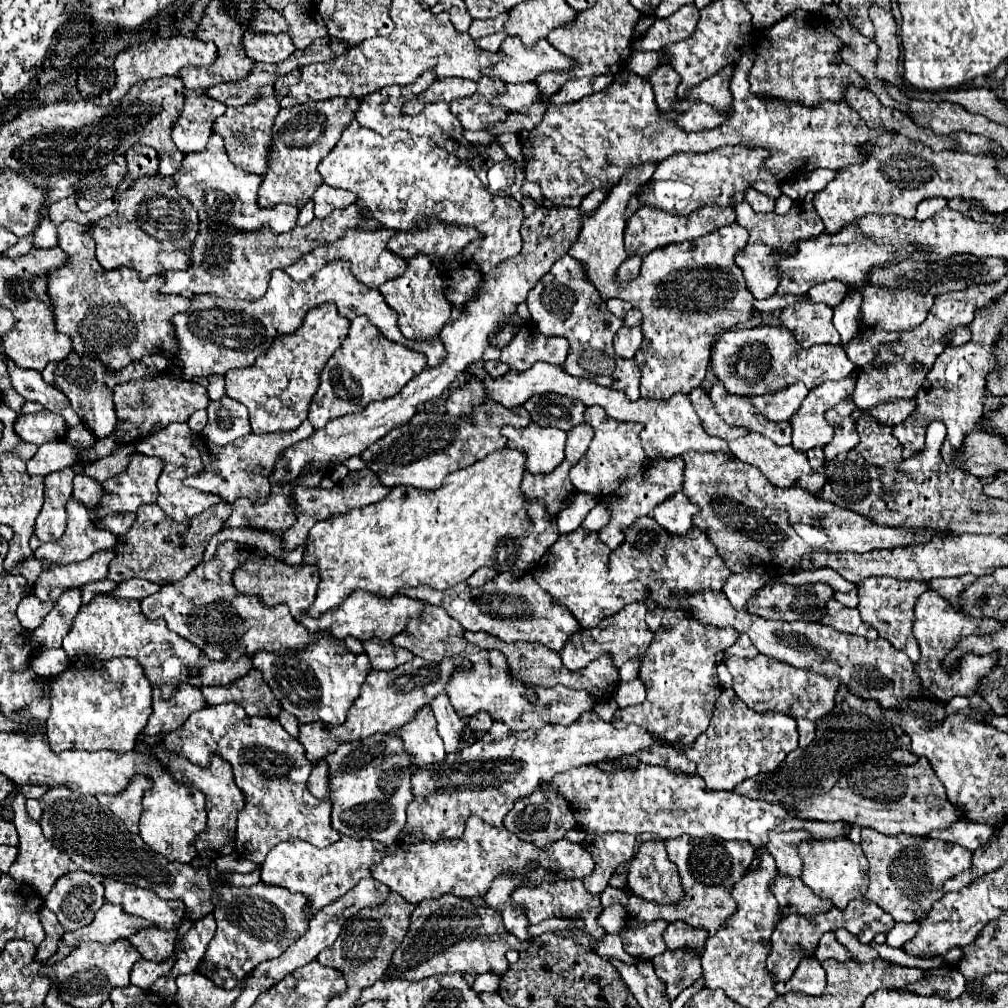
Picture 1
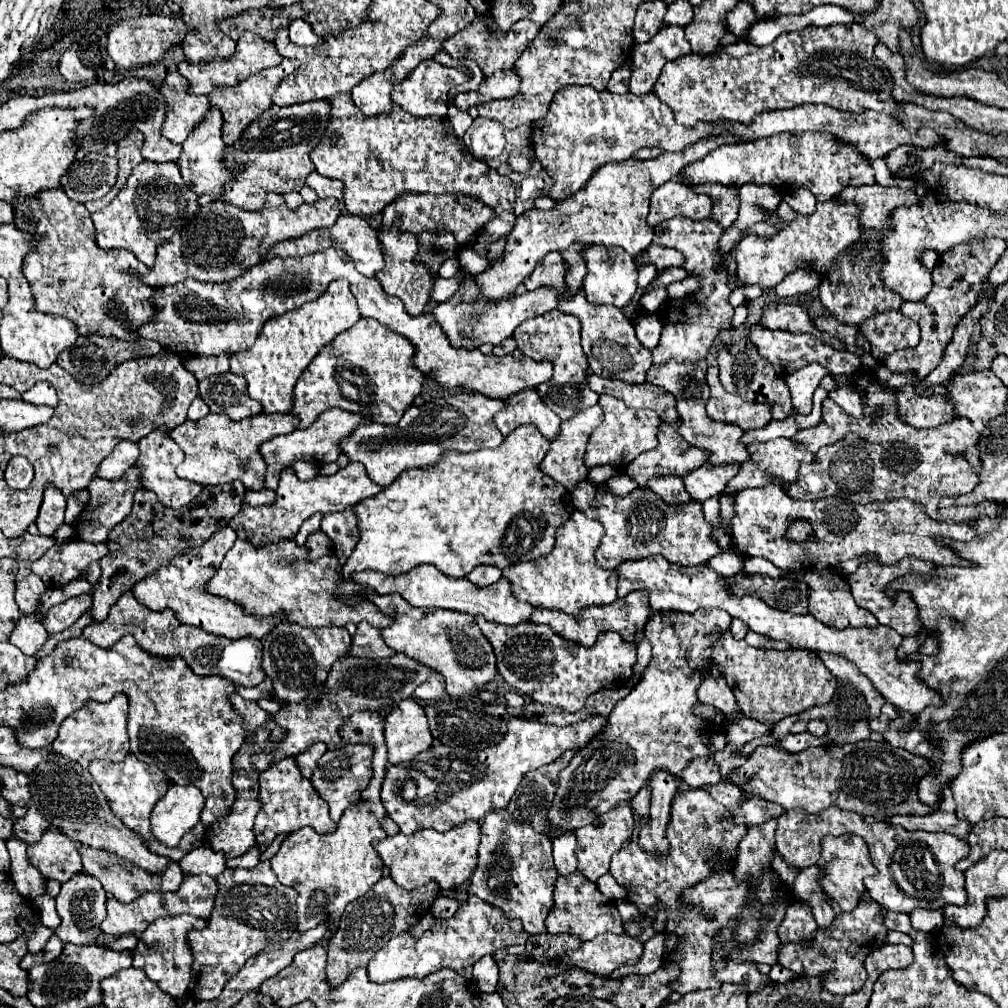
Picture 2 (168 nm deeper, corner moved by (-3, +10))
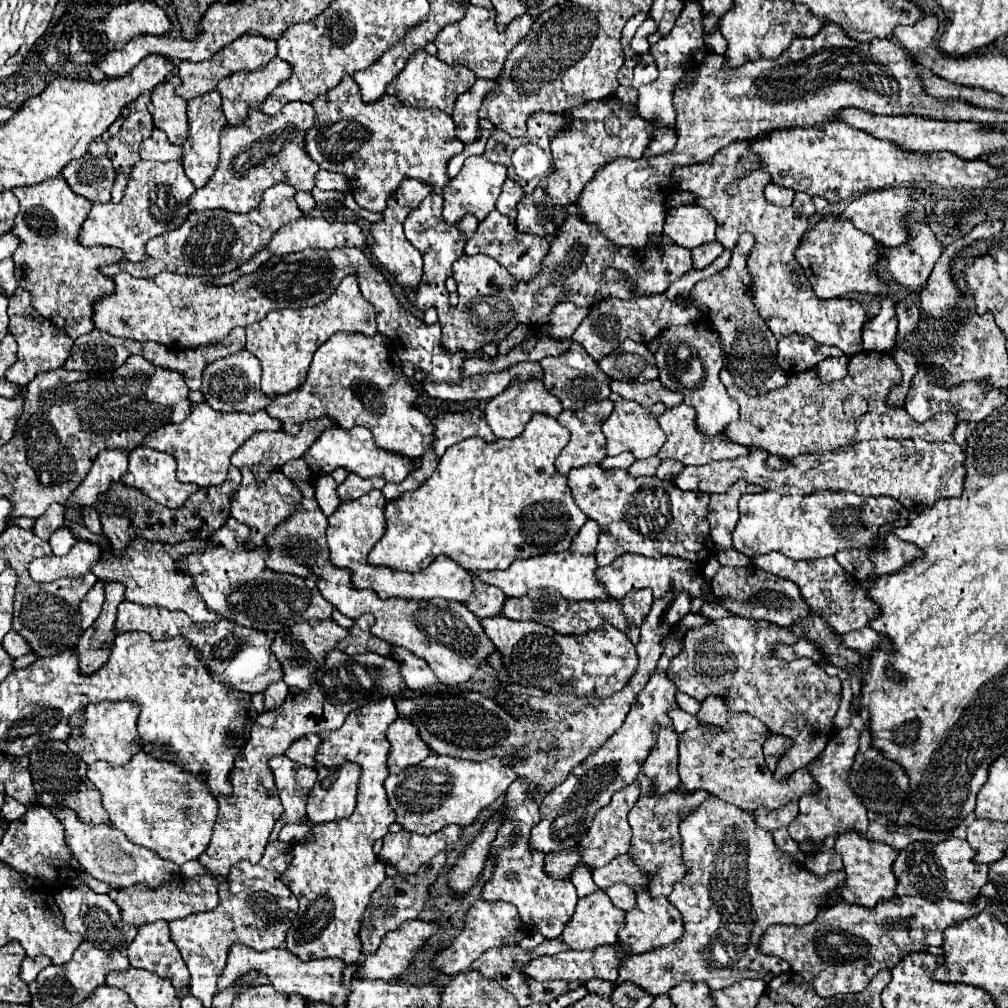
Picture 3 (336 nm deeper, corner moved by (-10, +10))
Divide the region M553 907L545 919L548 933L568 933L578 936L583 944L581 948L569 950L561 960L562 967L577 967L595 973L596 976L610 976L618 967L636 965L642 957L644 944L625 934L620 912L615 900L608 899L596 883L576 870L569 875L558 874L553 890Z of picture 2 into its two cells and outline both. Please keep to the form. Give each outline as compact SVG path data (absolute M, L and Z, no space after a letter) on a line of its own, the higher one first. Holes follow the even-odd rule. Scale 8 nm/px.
M576 870L569 875L558 874L553 890L553 907L545 919L545 927L548 933L568 933L578 936L583 942L590 941L604 933L625 934L620 912L616 908L615 900L608 899L596 883L589 881L585 875Z
M604 933L583 942L581 948L569 950L561 963L562 967L577 967L596 976L610 976L618 967L636 965L644 947L627 934Z

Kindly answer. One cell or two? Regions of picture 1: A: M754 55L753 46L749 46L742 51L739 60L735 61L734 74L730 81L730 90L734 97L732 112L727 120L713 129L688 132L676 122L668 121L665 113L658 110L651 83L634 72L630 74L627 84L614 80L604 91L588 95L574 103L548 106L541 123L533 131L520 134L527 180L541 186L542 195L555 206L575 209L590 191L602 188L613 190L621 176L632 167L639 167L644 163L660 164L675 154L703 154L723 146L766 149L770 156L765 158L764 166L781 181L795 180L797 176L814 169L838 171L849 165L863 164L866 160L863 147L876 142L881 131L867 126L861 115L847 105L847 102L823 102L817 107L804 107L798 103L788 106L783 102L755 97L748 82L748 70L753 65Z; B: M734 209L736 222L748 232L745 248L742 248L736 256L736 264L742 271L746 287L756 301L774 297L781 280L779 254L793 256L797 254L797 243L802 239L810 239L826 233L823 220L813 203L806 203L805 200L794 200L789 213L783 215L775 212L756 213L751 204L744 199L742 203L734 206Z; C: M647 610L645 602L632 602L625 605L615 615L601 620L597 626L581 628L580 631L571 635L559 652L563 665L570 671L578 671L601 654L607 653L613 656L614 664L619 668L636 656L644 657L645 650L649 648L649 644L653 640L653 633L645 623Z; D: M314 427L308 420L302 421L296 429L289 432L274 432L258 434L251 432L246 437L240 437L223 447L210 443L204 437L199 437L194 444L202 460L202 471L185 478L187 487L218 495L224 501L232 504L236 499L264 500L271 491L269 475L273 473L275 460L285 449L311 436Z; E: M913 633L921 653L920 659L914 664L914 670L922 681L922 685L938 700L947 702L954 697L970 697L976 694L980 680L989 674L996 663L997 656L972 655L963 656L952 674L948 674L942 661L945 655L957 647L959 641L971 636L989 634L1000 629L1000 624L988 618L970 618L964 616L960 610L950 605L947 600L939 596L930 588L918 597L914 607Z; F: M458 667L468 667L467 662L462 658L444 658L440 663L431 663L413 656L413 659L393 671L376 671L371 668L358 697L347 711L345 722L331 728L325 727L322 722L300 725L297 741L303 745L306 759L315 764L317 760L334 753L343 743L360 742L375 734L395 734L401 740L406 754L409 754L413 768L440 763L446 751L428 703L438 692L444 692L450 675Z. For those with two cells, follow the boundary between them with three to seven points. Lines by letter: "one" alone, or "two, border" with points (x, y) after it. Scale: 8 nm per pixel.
A: one
B: one
C: one
D: one
E: one
F: two, border (427, 706), (421, 706), (407, 722), (393, 733)

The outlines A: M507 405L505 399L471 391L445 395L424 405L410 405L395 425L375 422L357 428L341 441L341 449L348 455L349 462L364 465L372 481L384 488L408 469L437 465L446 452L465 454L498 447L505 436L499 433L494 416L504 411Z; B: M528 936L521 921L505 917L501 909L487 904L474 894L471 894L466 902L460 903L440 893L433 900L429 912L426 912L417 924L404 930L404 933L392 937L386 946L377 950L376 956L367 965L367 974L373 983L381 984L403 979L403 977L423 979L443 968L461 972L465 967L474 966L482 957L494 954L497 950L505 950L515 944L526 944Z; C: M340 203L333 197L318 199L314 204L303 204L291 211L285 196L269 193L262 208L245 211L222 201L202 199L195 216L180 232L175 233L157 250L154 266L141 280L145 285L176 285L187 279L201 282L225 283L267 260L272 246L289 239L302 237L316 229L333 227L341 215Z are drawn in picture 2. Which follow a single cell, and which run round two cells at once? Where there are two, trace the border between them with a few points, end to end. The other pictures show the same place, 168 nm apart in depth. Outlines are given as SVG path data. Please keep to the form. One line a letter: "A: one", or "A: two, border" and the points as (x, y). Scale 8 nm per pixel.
A: one
B: two, border (461, 903), (449, 917), (436, 917), (429, 912)
C: one

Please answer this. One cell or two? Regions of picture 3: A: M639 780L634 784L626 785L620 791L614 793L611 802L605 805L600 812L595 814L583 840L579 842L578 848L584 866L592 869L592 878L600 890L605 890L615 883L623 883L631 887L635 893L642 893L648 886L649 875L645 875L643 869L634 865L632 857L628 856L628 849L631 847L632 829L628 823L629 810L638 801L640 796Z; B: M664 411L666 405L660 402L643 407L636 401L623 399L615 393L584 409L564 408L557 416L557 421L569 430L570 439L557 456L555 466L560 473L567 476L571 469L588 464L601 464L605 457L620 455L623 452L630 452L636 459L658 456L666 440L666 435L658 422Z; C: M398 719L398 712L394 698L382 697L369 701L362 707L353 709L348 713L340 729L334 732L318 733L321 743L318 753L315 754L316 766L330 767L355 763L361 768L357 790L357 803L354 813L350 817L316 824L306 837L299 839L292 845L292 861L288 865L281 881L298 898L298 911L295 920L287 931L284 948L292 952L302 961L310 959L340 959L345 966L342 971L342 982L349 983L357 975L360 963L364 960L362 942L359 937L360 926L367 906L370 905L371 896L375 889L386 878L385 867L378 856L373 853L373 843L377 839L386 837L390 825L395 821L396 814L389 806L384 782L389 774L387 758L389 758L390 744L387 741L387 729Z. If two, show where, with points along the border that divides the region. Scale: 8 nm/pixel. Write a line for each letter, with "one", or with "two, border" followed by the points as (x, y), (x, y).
A: two, border (627, 853), (619, 854), (601, 867), (592, 869)
B: two, border (608, 397), (613, 407), (601, 426), (606, 440), (605, 450), (608, 455)
C: one

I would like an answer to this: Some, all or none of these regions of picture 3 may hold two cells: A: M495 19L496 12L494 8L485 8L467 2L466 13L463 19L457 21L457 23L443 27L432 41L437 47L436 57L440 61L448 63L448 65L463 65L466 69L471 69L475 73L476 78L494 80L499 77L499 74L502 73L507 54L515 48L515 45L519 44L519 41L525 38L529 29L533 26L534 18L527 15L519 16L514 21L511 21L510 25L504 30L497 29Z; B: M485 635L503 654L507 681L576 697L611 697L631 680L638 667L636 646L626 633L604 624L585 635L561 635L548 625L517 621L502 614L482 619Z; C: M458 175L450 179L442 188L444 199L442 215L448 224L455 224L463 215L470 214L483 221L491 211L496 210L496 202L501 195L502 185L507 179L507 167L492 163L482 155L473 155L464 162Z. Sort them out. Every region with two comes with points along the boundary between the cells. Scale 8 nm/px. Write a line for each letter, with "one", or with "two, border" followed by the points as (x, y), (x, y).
A: one
B: one
C: one

